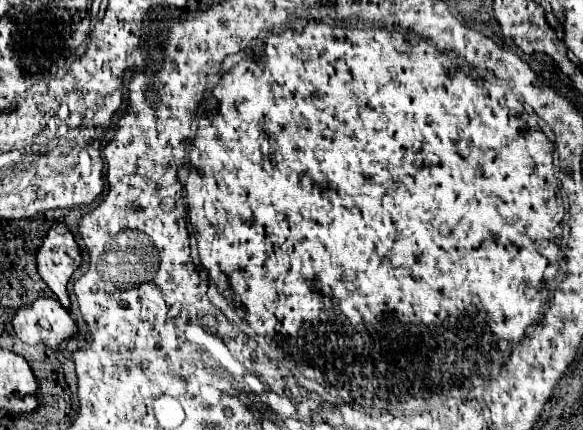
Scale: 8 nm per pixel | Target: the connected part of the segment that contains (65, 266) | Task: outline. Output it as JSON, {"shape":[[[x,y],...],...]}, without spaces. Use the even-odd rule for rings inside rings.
{"shape":[[[56,220],[44,234],[40,248],[36,250],[36,266],[42,280],[58,296],[64,308],[70,306],[66,284],[72,272],[80,264],[80,250],[74,242],[74,236],[64,222]]]}

